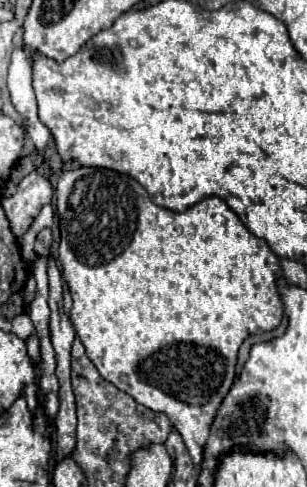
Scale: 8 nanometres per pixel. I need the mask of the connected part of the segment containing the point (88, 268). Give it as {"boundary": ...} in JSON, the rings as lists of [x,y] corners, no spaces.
{"boundary":[[[72,168],[66,170],[56,186],[56,196],[58,196],[58,216],[60,216],[60,248],[58,248],[58,258],[62,264],[62,274],[66,284],[70,286],[72,292],[72,310],[70,310],[70,318],[74,324],[76,334],[80,336],[88,358],[94,362],[94,366],[98,368],[100,376],[106,378],[108,382],[112,382],[116,388],[120,388],[122,392],[130,394],[138,404],[150,408],[152,412],[162,412],[170,418],[172,426],[182,434],[184,444],[194,460],[196,466],[200,466],[202,462],[202,446],[208,438],[208,430],[210,430],[210,422],[214,420],[214,414],[222,402],[222,398],[228,394],[234,376],[236,376],[236,360],[238,360],[238,350],[242,346],[242,342],[250,336],[250,334],[264,334],[264,332],[272,332],[274,328],[278,328],[278,324],[282,322],[282,314],[284,314],[284,304],[278,292],[278,280],[282,278],[282,268],[280,268],[280,260],[278,256],[270,250],[268,242],[264,238],[254,236],[252,232],[248,232],[248,228],[240,222],[240,218],[228,208],[228,204],[222,198],[210,196],[204,198],[202,202],[190,206],[184,212],[174,212],[162,206],[156,206],[148,192],[144,190],[142,184],[138,184],[134,178],[114,172],[114,170],[106,170],[106,168]]]}

